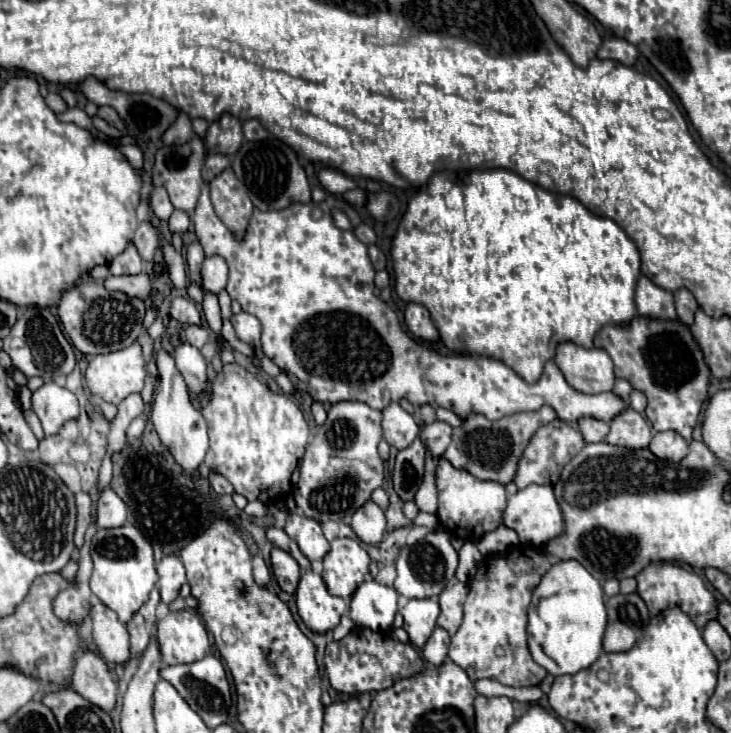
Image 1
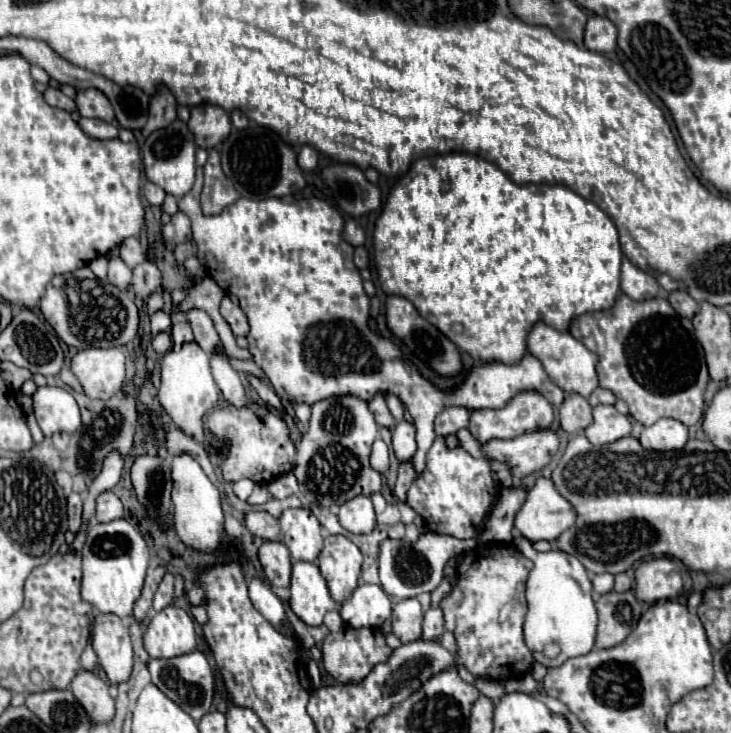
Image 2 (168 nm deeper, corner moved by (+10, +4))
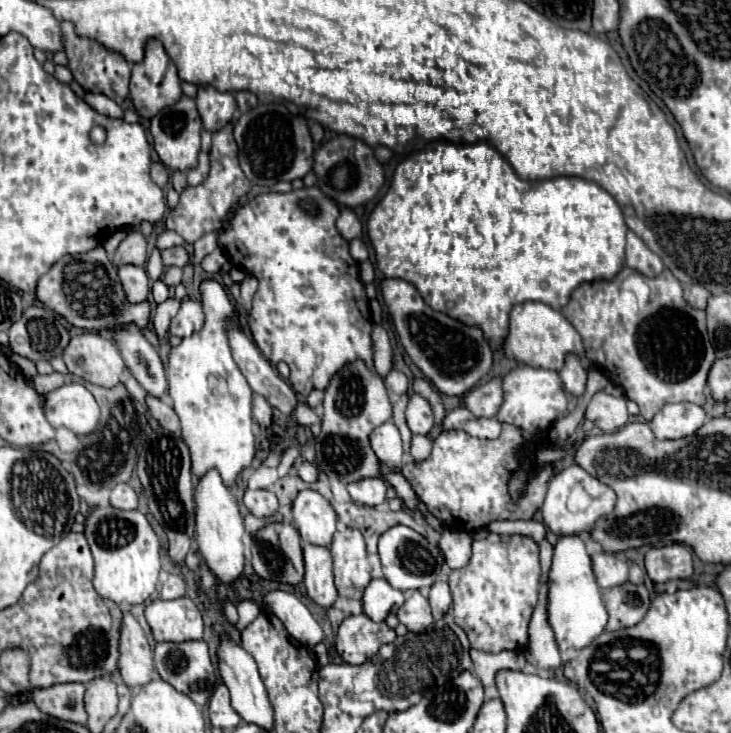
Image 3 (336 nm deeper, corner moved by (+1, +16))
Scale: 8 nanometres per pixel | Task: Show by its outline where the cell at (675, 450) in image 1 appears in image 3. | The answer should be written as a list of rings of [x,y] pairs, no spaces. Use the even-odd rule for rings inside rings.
[[[690,402],[666,404],[650,422],[650,428],[660,440],[692,436],[706,422],[706,412]]]

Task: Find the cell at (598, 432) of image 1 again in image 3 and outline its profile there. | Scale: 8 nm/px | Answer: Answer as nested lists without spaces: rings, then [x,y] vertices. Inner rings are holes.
[[[570,356],[570,360],[566,360],[566,368],[562,368],[560,380],[564,384],[564,390],[572,396],[582,396],[586,392],[586,368],[582,366],[580,360],[574,360],[574,356]]]

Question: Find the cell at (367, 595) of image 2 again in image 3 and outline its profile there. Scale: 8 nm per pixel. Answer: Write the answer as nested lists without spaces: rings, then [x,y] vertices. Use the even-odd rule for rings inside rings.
[[[372,578],[364,590],[362,608],[374,622],[386,620],[390,612],[396,612],[404,604],[404,594],[388,584],[386,578]]]

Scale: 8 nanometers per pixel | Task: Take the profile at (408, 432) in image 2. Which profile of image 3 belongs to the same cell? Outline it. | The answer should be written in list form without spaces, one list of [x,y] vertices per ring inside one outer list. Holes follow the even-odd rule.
[[[414,394],[408,402],[408,408],[406,408],[406,422],[408,422],[408,428],[412,434],[428,434],[434,426],[434,418],[432,418],[432,410],[428,406],[428,402]]]

